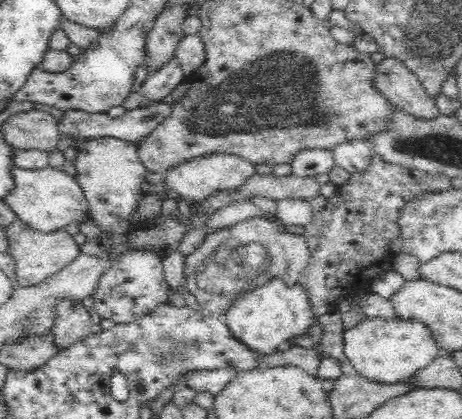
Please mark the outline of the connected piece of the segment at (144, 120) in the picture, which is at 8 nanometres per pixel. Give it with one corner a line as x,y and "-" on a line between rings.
151,102
149,105
142,105
135,109
127,110
123,115
112,118
106,112
88,113
81,109
64,111
63,118
58,121
61,135
70,135
80,142
94,139
96,137
116,137
132,143
140,143
140,139
146,139
148,133
154,131
154,127
162,123
170,115
172,106
162,102

